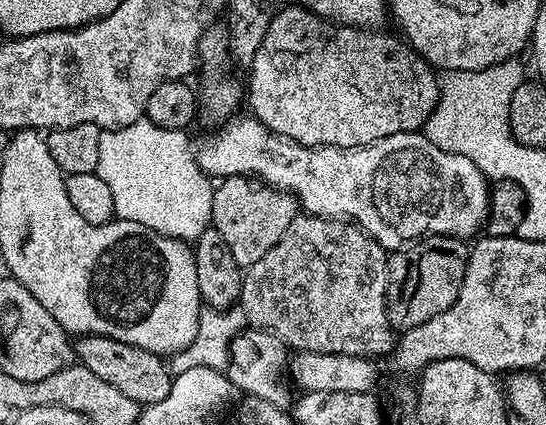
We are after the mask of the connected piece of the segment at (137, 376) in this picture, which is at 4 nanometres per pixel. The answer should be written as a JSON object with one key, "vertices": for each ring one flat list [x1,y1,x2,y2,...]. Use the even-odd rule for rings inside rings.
{"vertices":[[80,336,74,341,73,356,85,366,85,370,97,374,97,378,109,382,109,386,116,388,120,394,133,398,133,402,140,406,161,402,161,398,165,398,165,394,169,394,171,389,173,375,168,361,149,350,141,350,137,346,129,346,125,342,104,336]]}

